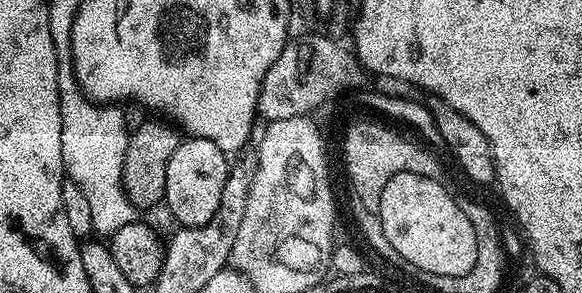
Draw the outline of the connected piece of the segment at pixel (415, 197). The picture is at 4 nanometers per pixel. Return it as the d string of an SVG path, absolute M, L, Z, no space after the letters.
M425 175L393 179L392 187L412 188L395 202L393 200L384 212L384 231L388 231L388 239L392 239L392 243L396 243L412 263L420 263L420 271L442 277L470 273L472 259L476 259L478 254L474 225L470 225L465 214L454 213L452 195L444 195L444 190L440 191L436 183L428 183Z

